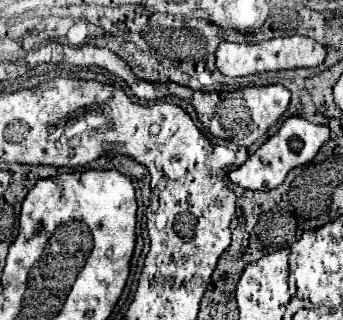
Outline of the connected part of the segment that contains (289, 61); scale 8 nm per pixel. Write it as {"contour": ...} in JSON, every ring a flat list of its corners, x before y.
{"contour":[[291,35,283,39,269,39,261,43,221,43,217,49,217,69,227,77,245,77,251,73,263,71,283,71,283,69,303,69,303,67,319,67,327,59,327,51,317,41]]}

